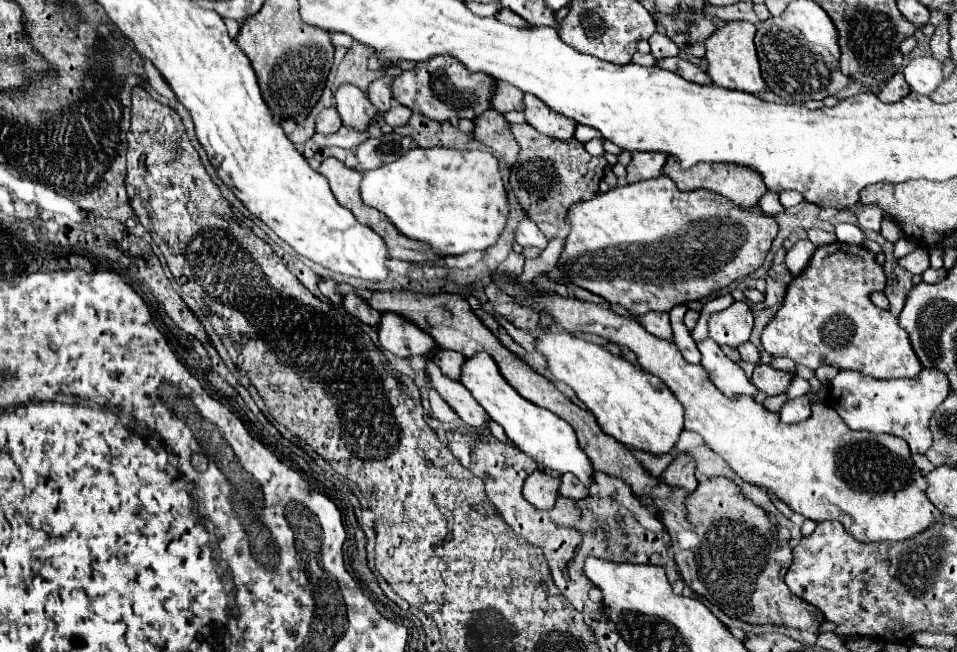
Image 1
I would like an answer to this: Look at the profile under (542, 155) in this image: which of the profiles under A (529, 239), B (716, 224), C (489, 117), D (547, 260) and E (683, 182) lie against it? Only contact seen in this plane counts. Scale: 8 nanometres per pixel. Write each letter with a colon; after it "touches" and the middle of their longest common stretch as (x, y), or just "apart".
A: touches (538, 227)
B: touches (570, 206)
C: touches (516, 141)
D: touches (557, 237)
E: apart

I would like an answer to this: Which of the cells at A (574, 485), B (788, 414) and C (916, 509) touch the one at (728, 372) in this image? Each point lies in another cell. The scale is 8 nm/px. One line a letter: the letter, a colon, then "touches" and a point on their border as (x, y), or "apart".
A: apart
B: apart
C: touches (719, 389)

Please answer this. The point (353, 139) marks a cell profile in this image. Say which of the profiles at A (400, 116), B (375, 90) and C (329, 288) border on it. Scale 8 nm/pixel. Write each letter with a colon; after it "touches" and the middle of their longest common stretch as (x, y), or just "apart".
A: apart
B: apart
C: apart

